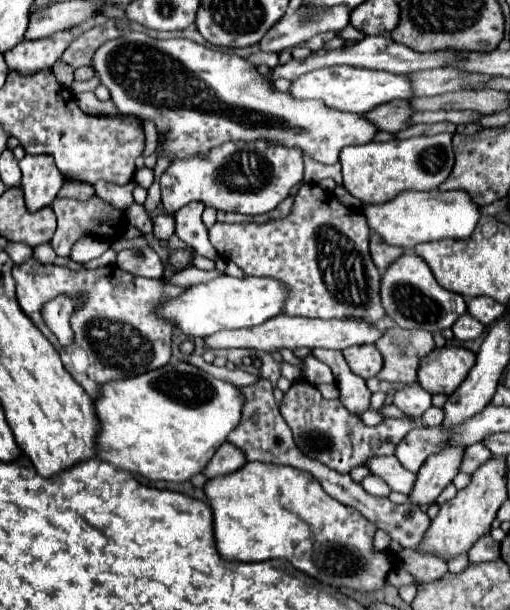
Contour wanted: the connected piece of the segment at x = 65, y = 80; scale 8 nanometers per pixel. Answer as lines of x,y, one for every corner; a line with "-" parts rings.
58,60
54,66
52,66
52,72
56,76
56,80
64,86
64,88
70,88
70,84
74,82
74,68
62,60

